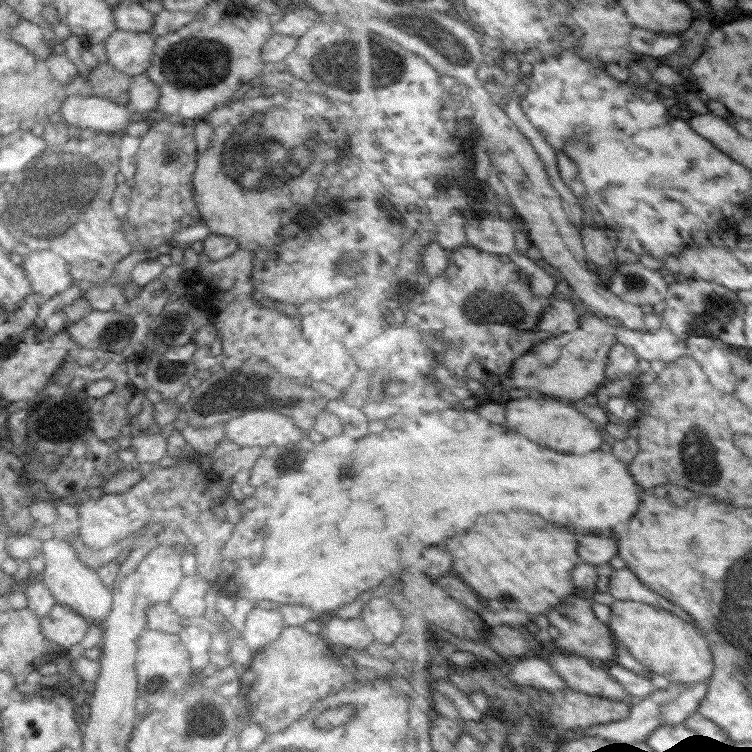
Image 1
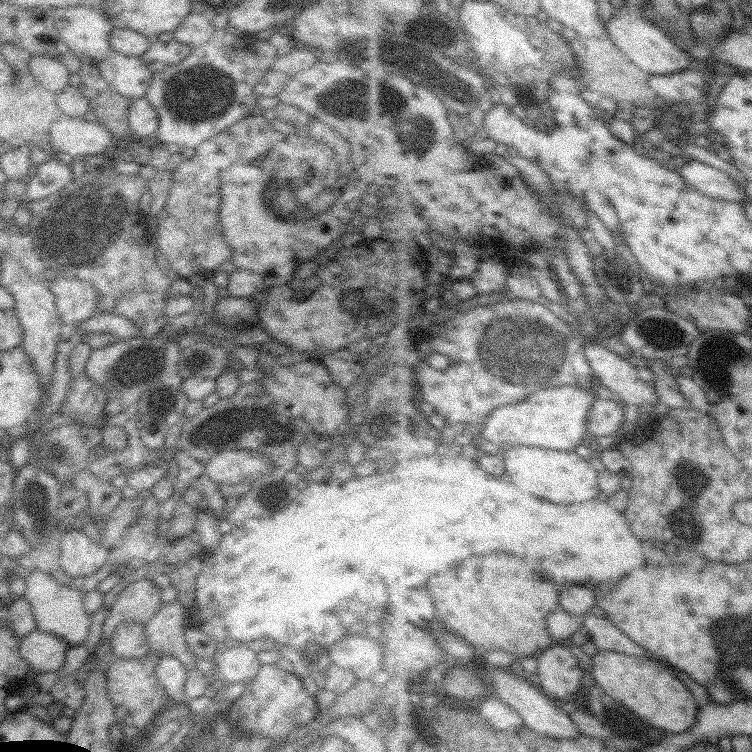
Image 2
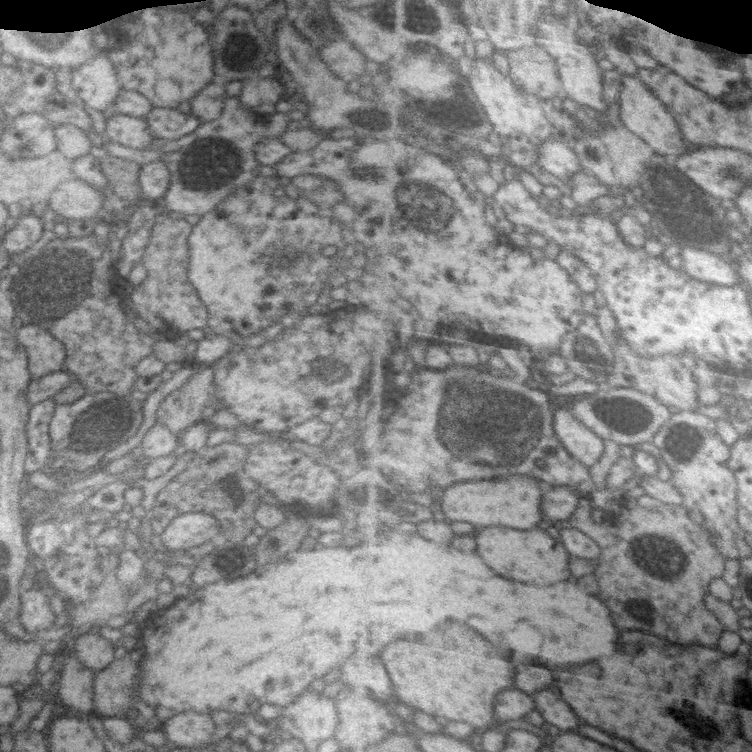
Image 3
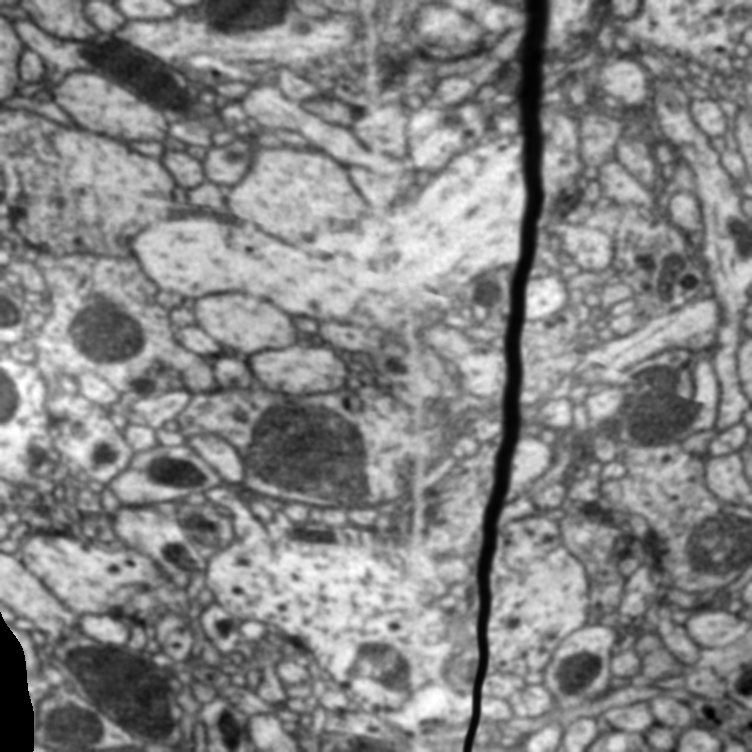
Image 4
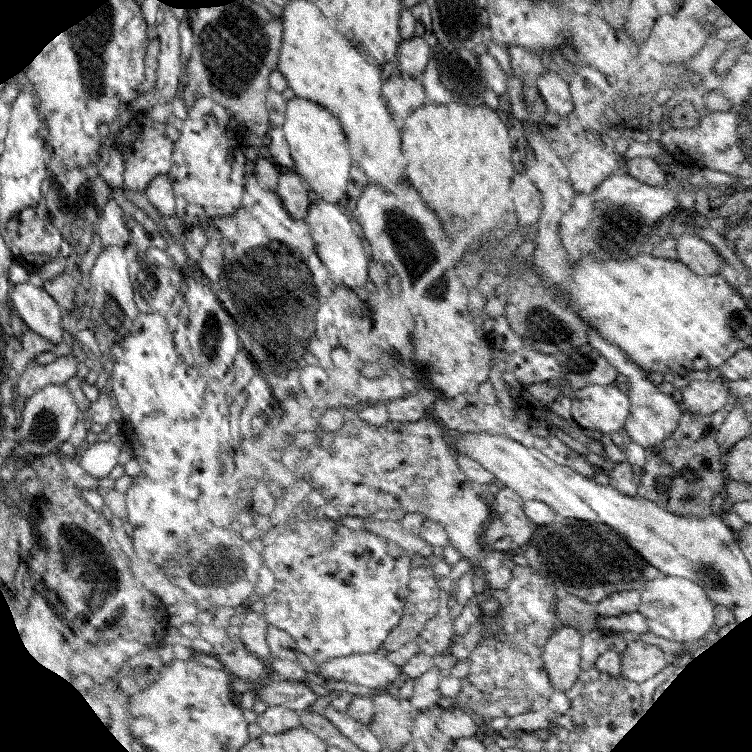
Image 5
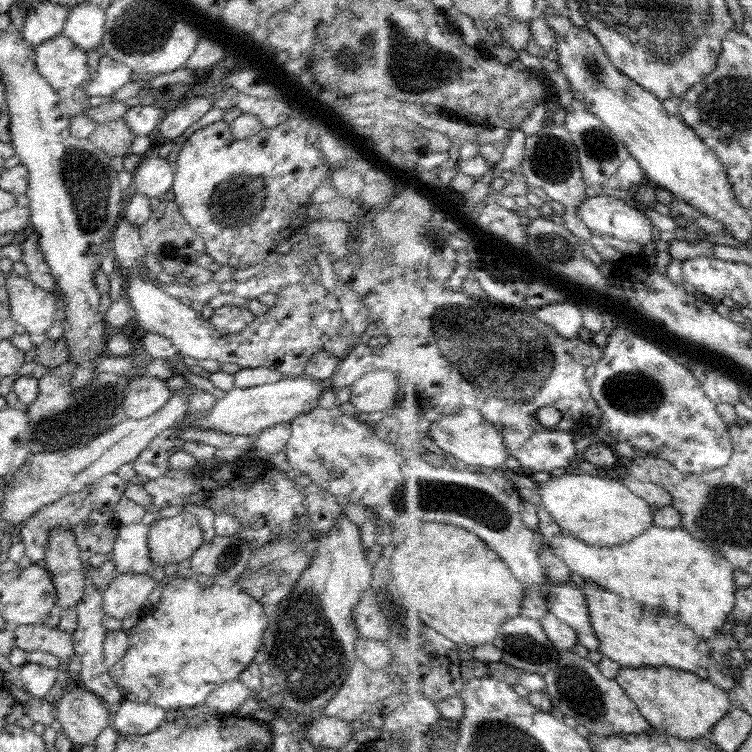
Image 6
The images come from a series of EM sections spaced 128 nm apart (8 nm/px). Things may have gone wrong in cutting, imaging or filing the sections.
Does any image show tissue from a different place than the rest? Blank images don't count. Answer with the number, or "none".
none

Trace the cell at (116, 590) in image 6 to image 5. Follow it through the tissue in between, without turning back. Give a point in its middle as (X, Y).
(701, 396)

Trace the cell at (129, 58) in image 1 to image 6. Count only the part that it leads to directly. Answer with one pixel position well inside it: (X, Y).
(64, 68)

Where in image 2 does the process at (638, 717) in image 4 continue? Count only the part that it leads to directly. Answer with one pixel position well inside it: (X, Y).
(161, 55)

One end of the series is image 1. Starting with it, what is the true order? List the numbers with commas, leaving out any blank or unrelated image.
1, 2, 3, 4, 5, 6

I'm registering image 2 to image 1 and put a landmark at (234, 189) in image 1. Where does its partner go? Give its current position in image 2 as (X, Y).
(270, 226)

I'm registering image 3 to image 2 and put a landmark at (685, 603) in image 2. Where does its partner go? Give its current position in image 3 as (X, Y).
(645, 689)

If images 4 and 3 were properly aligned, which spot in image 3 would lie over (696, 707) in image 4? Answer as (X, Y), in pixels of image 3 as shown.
(83, 124)

